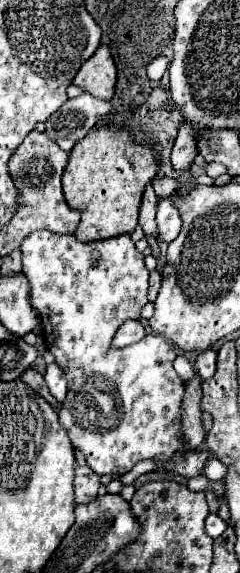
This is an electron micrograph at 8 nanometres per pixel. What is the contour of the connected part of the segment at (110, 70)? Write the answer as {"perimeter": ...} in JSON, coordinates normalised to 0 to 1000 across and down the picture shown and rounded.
{"perimeter":[[[417,79],[400,92],[325,120],[308,148],[408,173],[467,173],[483,148],[483,113],[450,79]]]}

